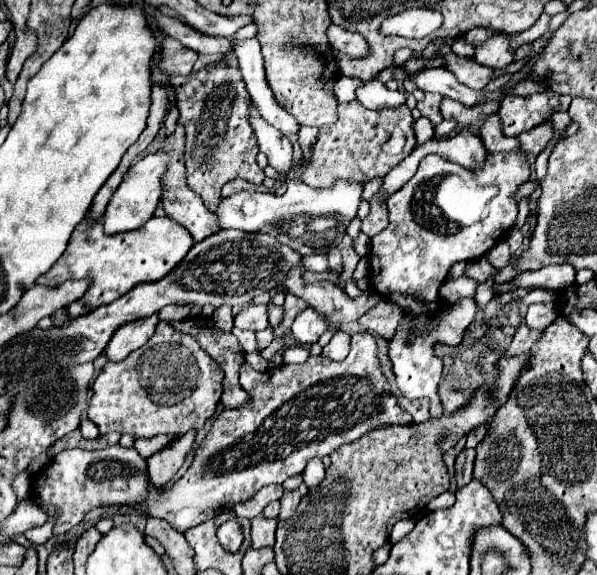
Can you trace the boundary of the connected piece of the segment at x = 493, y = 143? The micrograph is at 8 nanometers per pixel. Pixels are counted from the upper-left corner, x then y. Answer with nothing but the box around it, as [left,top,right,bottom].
[480,115,520,153]

